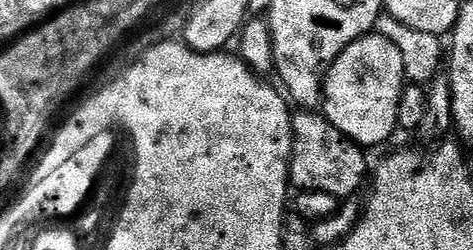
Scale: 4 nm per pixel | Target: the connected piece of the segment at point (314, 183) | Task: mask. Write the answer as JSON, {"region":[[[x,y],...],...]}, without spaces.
{"region":[[[315,110],[296,111],[291,117],[291,133],[293,150],[289,180],[294,187],[296,184],[296,189],[305,192],[325,190],[325,194],[351,198],[362,184],[364,187],[369,176],[368,153],[348,136],[341,134],[341,130],[337,130],[337,126],[333,126],[326,116]]]}

